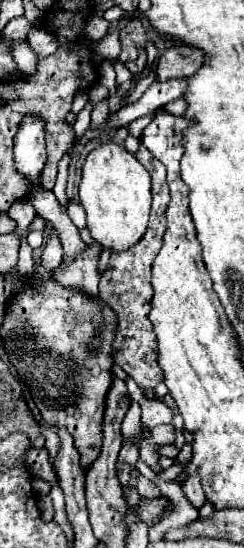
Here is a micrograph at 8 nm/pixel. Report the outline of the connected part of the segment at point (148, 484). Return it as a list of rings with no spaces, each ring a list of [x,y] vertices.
[[[141,474],[135,478],[135,482],[129,482],[129,484],[133,484],[137,488],[137,492],[141,496],[145,496],[145,498],[159,498],[161,496],[159,488],[151,480],[147,480],[145,476],[141,476]]]

